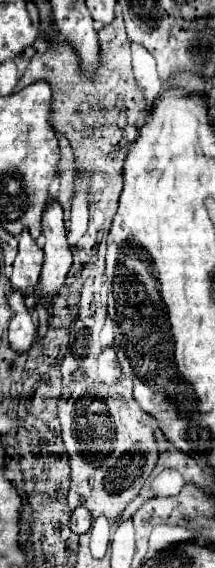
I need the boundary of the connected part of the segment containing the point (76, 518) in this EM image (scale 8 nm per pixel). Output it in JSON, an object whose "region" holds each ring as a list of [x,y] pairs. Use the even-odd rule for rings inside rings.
{"region":[[[77,507],[71,515],[71,531],[81,535],[81,533],[87,533],[89,527],[91,527],[91,513],[85,509],[85,507]]]}

